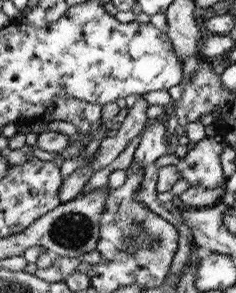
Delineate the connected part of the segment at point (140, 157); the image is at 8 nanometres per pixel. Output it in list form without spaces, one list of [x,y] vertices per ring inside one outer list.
[[[149,119],[147,123],[148,126],[145,125],[139,133],[139,143],[132,159],[137,166],[141,166],[143,169],[165,155],[163,136],[168,129],[167,121],[161,123],[156,119]]]

